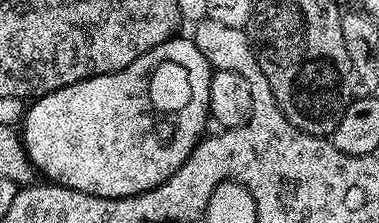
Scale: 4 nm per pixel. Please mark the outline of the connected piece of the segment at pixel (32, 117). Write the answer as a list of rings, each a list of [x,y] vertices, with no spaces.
[[[178,34],[155,46],[155,50],[147,50],[123,70],[92,76],[36,97],[23,117],[25,153],[34,169],[40,175],[42,172],[46,181],[112,200],[149,192],[171,178],[201,143],[207,132],[205,123],[208,125],[211,120],[209,95],[214,69],[199,46],[183,36]]]

